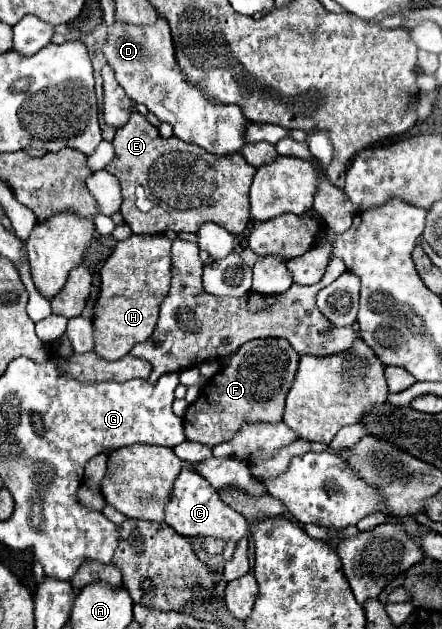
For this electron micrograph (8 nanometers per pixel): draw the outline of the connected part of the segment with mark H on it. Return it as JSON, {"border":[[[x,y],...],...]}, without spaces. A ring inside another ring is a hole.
{"border":[[[132,234],[116,244],[116,250],[100,270],[100,296],[94,306],[94,352],[106,360],[118,360],[138,342],[144,342],[156,328],[158,308],[170,290],[170,246],[164,234]]]}

